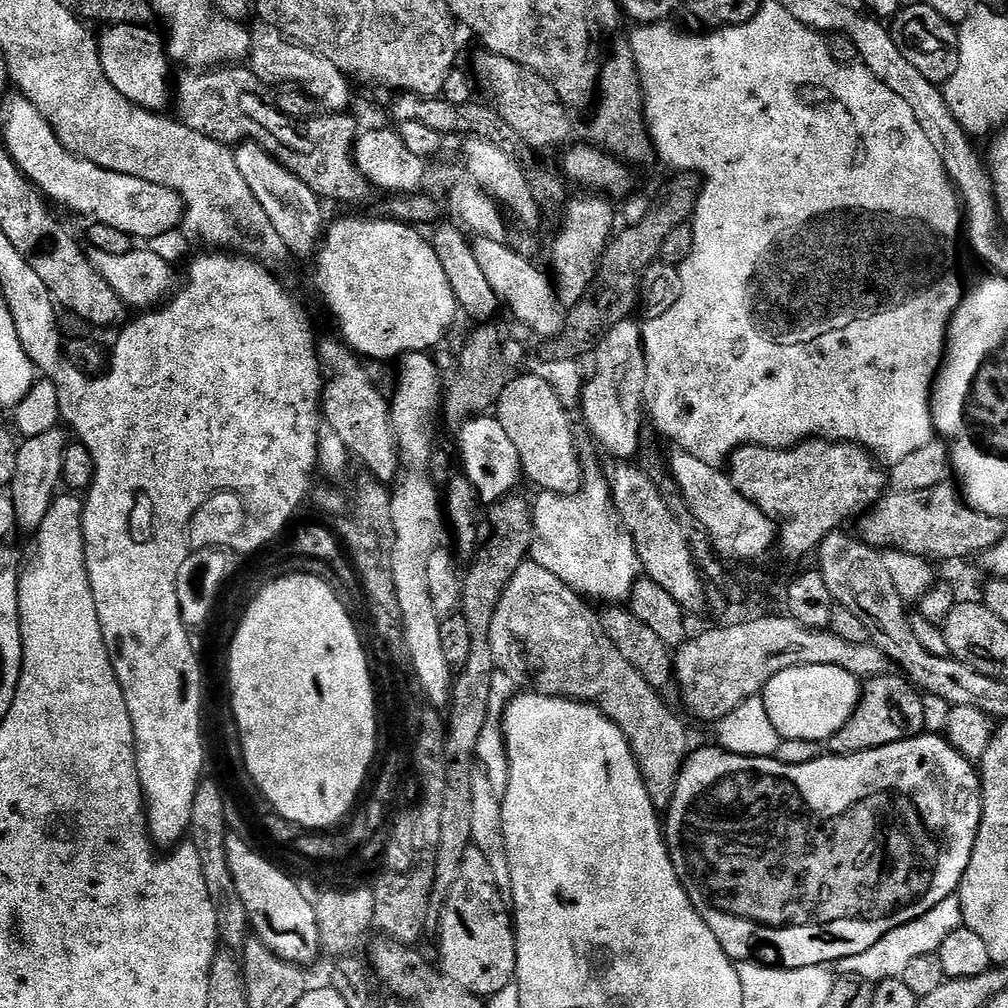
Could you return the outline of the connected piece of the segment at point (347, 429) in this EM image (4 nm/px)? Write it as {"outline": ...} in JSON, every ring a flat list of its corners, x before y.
{"outline":[[321,339,318,344,320,366,326,377,322,397,323,419,334,426,334,430,342,437,349,457,356,459,357,456,364,463,363,467,381,483,391,485,401,475,402,465,389,397,380,392,377,381,372,381,371,374,364,369,365,361,343,339,335,339]]}

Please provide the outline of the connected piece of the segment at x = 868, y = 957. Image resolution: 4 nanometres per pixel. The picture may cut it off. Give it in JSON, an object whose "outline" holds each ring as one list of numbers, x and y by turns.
{"outline":[[959,895,948,896,942,902,938,902,938,906,934,906,934,910,922,914,922,918,914,918,914,922,906,922,906,926,898,926,894,930,890,930,890,934,886,934,878,942,874,942,874,946,870,946,870,950,862,950,862,954,854,954,850,958,836,960,830,969,835,977,857,976,875,985,895,976,903,977,906,966,910,966,910,962,914,962,914,958,939,953,942,942,946,942,946,938,950,934,954,934,954,930,958,930,963,923]]}

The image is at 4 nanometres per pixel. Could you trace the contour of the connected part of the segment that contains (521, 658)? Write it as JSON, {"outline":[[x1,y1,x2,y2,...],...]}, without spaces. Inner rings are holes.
{"outline":[[531,562,518,566,514,578,508,583,508,589,502,594,502,602,498,602,490,630,490,648,494,650,496,667,517,685,525,684,525,689,539,692,542,696,561,696,563,700,595,704,606,713,630,742,644,785,650,794,650,802,657,813,667,813,674,802,674,792,680,772,684,769,684,761,690,755,688,732,683,722,664,705,664,696,648,685,646,678,622,658,614,642,604,633,598,612,591,607,595,608,579,592,566,586,562,578,554,578,550,570,542,570,542,566]]}

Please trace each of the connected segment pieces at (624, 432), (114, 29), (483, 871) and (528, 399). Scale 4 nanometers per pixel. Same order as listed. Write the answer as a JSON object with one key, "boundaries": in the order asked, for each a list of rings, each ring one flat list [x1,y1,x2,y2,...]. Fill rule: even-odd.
{"boundaries":[[[629,318,618,322,618,326,614,326,606,338,602,338,594,353,596,365,592,368,592,377,587,377,583,391,583,427,588,429,596,444,603,451,605,448,616,462,631,461,641,451,640,427,646,424,646,416,642,411,645,407,646,382,644,333,641,325,636,325,634,321]],[[113,24,105,27,103,34,97,39,99,61,102,62,106,78,110,78,110,86,114,86,118,94,147,112,163,113,164,107,167,104,169,107,170,104,173,65,170,63,165,41,161,37,159,40,150,29,151,27,142,24]],[[474,846,466,850,462,874,438,921,439,967,446,976,466,986,476,996,489,998,516,979,516,929,505,893,500,891,486,854]],[[539,374,519,376,509,379,500,401,494,406,494,415,502,430,506,430,510,442,518,446,518,458,527,483,529,480,537,484,540,492,573,496,584,484,584,471,576,448,576,428,572,424,572,416]]]}

